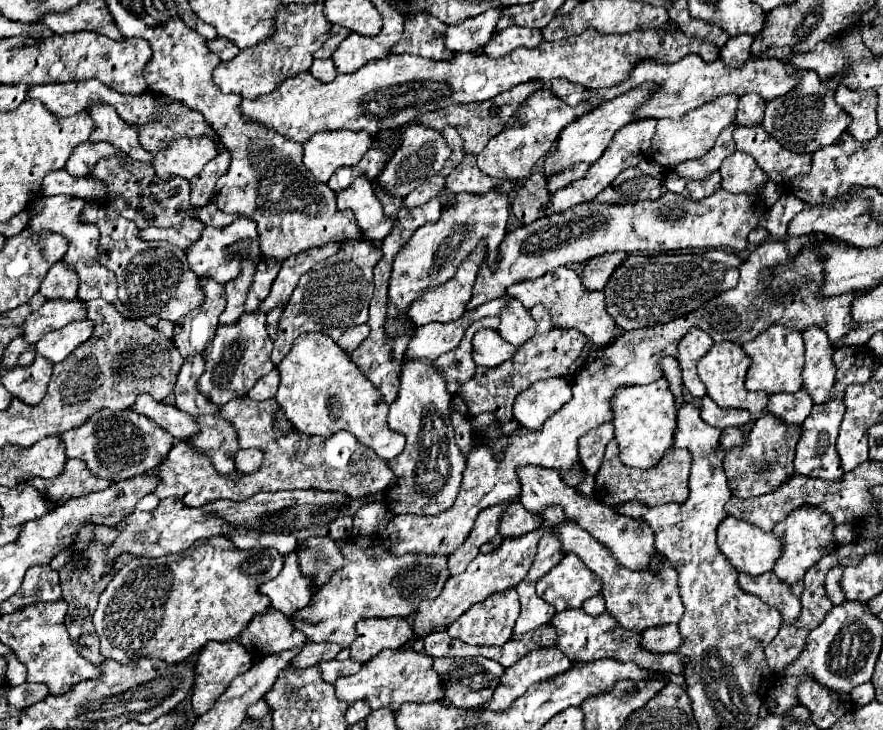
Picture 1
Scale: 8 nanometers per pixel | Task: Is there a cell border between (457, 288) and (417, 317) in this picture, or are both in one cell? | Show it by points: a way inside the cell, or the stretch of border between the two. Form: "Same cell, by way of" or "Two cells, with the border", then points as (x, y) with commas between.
Same cell, by way of (446, 299)

